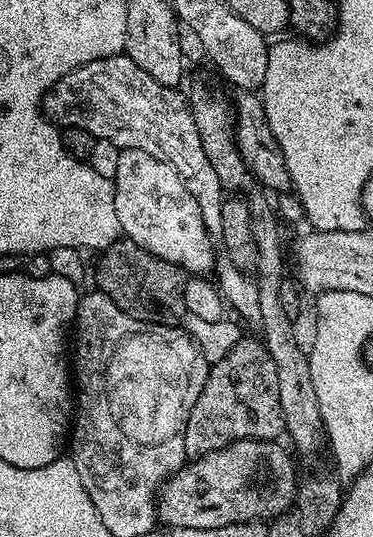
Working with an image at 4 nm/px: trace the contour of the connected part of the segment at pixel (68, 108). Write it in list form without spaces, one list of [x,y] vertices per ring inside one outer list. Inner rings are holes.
[[[123,52],[92,60],[65,74],[46,93],[42,108],[46,117],[59,127],[84,128],[94,139],[108,140],[121,151],[148,152],[148,156],[170,163],[184,180],[188,192],[192,192],[207,230],[218,232],[224,188],[220,176],[216,176],[216,168],[212,168],[212,160],[204,156],[190,103],[180,91],[160,84],[160,80],[152,80],[140,64]]]

